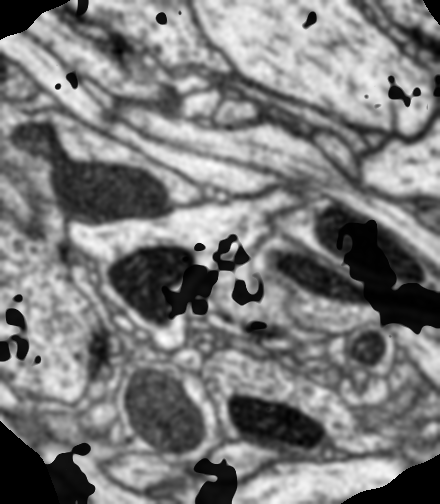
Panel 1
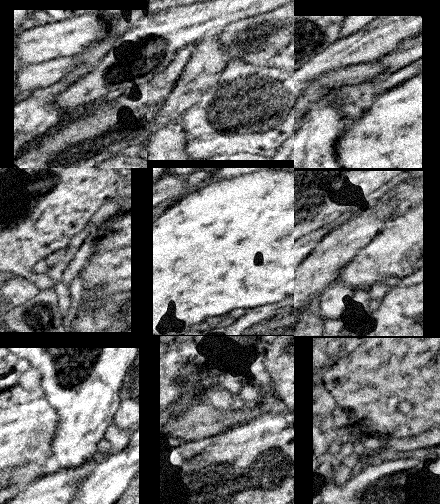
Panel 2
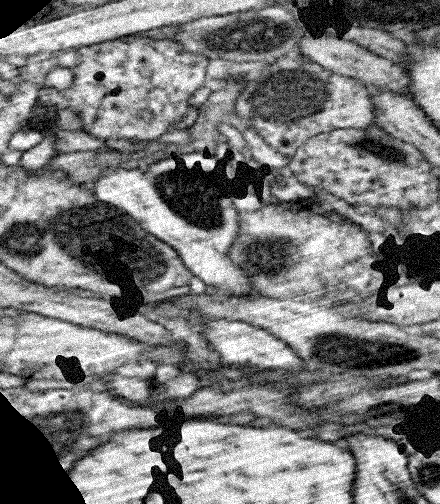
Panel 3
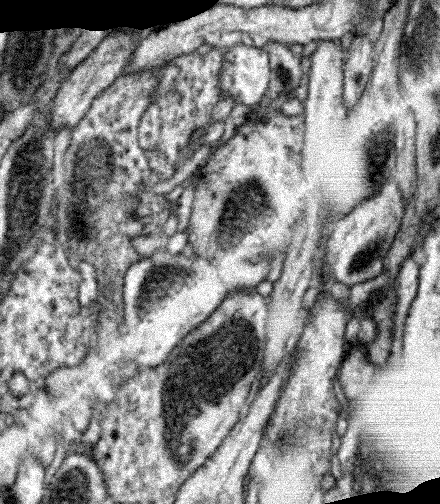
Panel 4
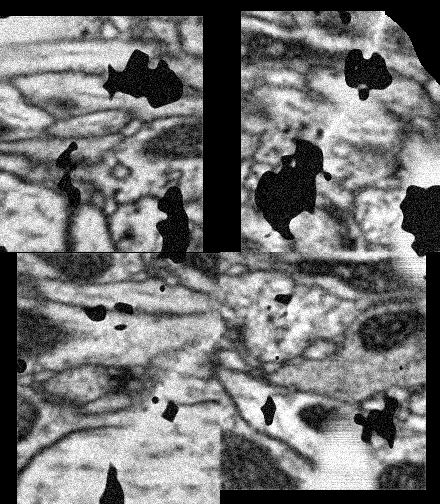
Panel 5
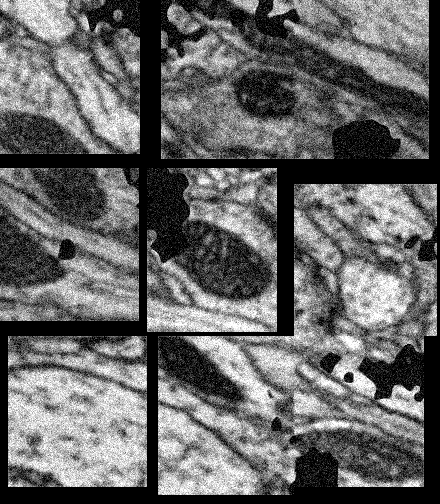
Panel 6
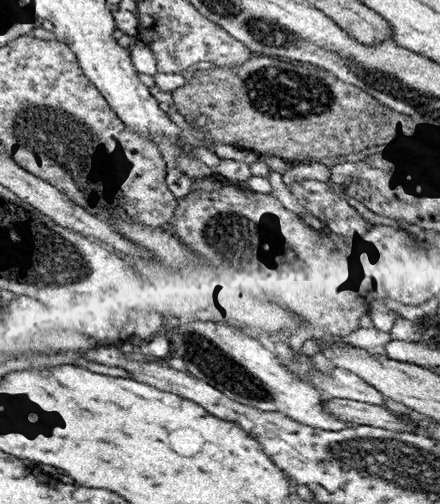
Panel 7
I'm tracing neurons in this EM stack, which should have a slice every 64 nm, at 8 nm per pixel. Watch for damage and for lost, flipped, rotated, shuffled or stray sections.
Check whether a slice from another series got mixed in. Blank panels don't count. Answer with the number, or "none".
none

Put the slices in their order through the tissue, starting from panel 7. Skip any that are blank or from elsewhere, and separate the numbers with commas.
7, 6, 5, 4, 3, 2, 1

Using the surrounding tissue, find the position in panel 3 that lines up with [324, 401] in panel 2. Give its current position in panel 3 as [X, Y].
[216, 73]

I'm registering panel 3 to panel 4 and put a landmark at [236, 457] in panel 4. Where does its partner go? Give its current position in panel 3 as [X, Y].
[26, 295]

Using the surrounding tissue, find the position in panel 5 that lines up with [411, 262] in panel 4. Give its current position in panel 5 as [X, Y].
[215, 393]

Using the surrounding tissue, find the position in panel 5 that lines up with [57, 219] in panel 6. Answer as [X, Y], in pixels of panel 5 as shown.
[64, 282]

